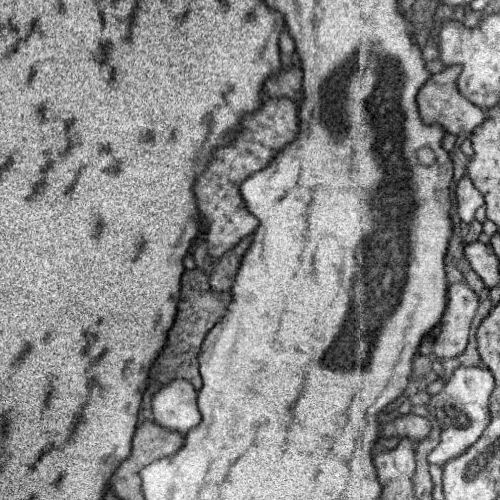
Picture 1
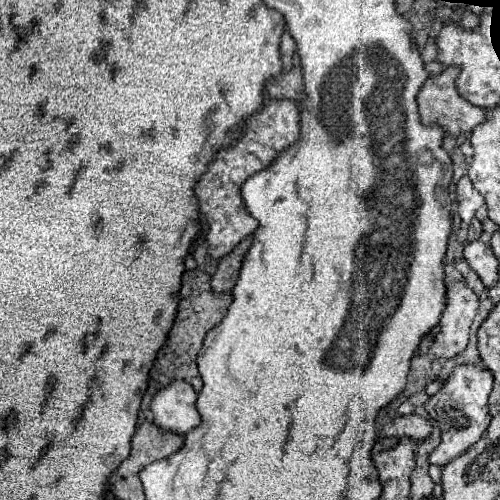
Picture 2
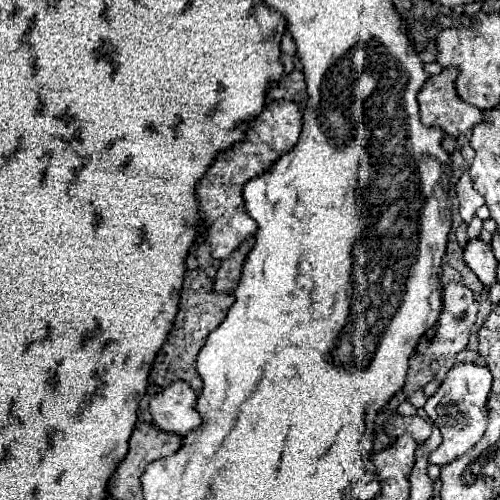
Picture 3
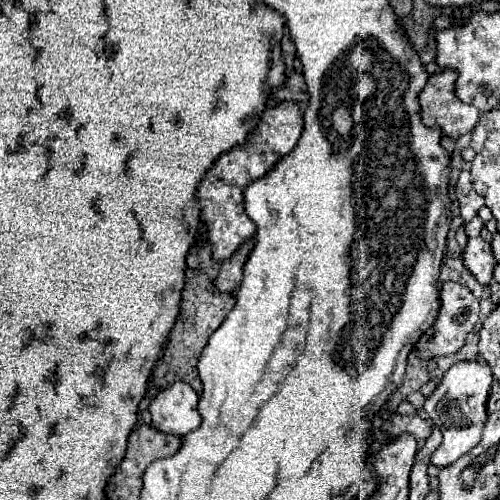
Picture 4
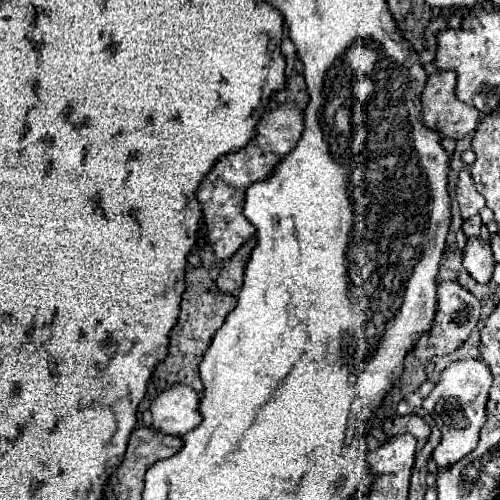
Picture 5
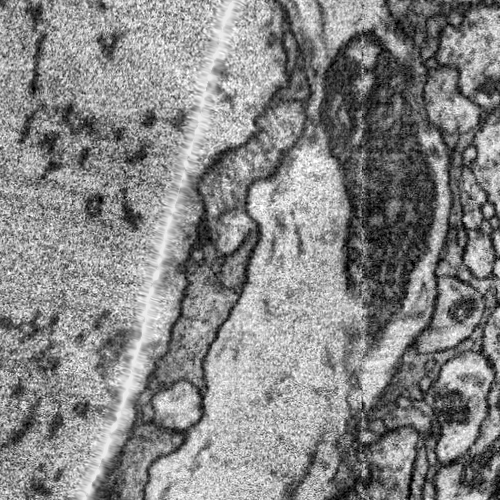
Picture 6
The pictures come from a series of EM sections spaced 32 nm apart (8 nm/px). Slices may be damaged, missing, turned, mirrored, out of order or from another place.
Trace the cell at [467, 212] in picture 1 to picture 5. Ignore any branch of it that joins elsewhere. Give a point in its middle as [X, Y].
[472, 203]

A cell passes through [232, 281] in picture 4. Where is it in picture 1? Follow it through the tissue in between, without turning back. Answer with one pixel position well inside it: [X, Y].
[221, 279]

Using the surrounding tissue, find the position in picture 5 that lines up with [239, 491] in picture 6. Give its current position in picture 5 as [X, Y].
[237, 496]

